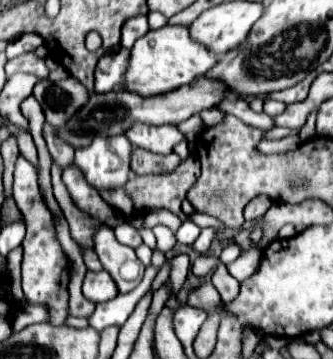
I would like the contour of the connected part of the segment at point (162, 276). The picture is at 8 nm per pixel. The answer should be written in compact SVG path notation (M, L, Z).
M166 260L165 264L161 268L161 270L156 275L152 285L151 285L151 291L154 293L156 290L158 290L169 278L171 269L171 260Z

